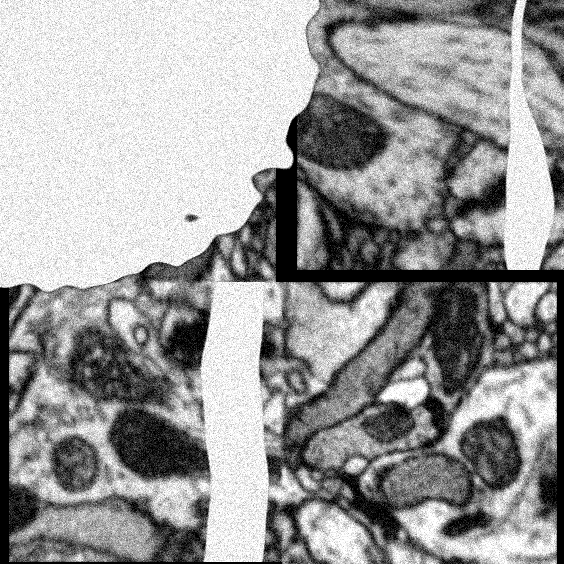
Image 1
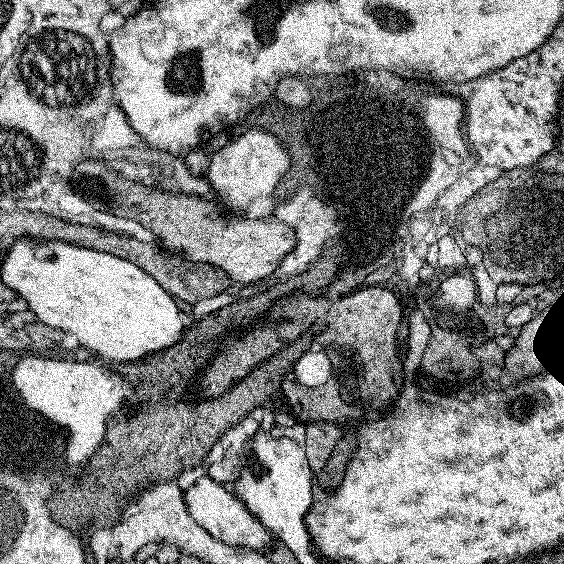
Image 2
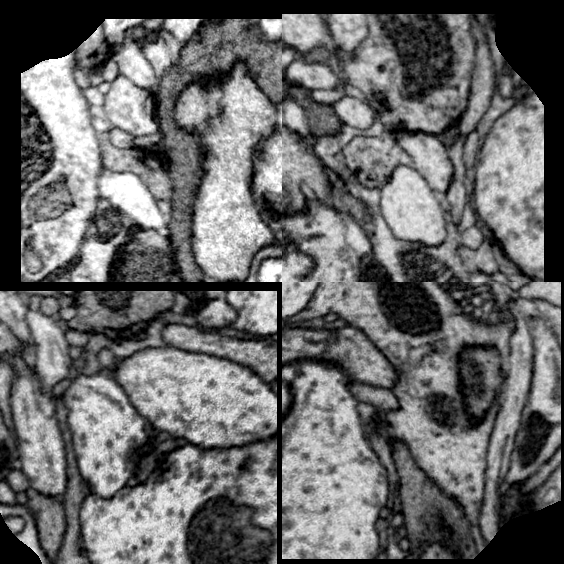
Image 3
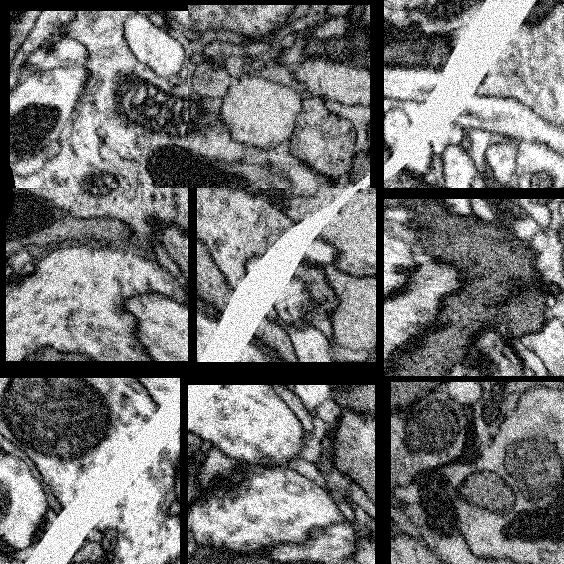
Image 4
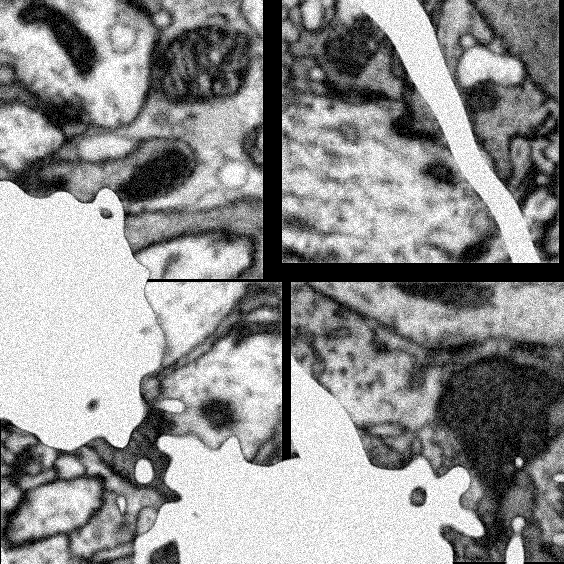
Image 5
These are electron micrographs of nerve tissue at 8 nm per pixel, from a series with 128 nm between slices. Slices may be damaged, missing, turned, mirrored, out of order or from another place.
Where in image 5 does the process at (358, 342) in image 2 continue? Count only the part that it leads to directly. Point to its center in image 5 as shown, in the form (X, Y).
(497, 114)

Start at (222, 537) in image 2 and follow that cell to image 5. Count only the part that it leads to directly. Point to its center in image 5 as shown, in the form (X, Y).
(59, 506)

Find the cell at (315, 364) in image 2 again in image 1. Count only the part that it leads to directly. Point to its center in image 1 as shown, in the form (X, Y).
(412, 392)

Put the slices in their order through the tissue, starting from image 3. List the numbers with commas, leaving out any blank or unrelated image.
3, 4, 1, 5, 2

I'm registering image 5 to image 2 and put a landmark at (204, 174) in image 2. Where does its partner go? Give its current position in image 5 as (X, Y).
(66, 155)

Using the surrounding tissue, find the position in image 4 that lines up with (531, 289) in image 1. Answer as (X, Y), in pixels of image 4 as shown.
(546, 319)

